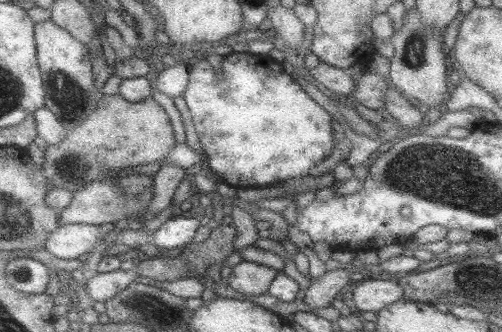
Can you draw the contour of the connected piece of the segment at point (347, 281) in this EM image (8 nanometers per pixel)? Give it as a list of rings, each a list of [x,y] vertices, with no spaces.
[[[344,269],[325,271],[318,279],[313,278],[305,291],[305,302],[314,308],[327,308],[334,301],[338,292],[351,285],[350,272]]]

